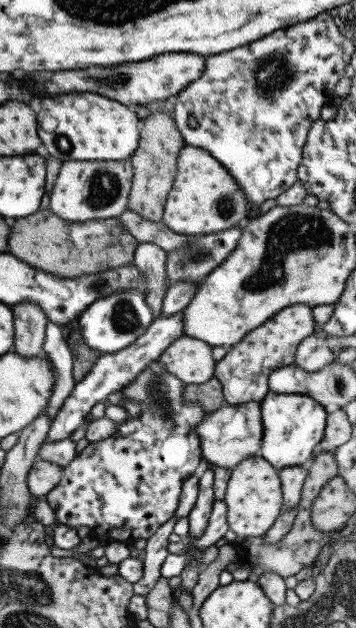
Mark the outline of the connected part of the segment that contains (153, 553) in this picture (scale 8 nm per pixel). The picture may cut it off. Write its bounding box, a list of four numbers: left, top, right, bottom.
[132,517,178,596]

